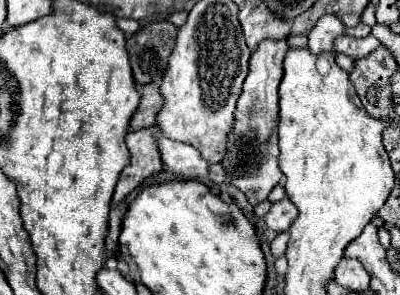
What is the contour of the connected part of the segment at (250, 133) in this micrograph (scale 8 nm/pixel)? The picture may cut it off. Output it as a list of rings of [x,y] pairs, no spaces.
[[[265,39],[257,45],[249,59],[249,75],[243,83],[243,93],[237,101],[235,125],[227,137],[227,155],[223,165],[231,177],[231,183],[241,189],[247,201],[257,207],[267,199],[271,189],[281,181],[279,169],[279,145],[277,145],[277,123],[279,123],[279,83],[283,77],[283,57],[289,51],[287,39]]]

